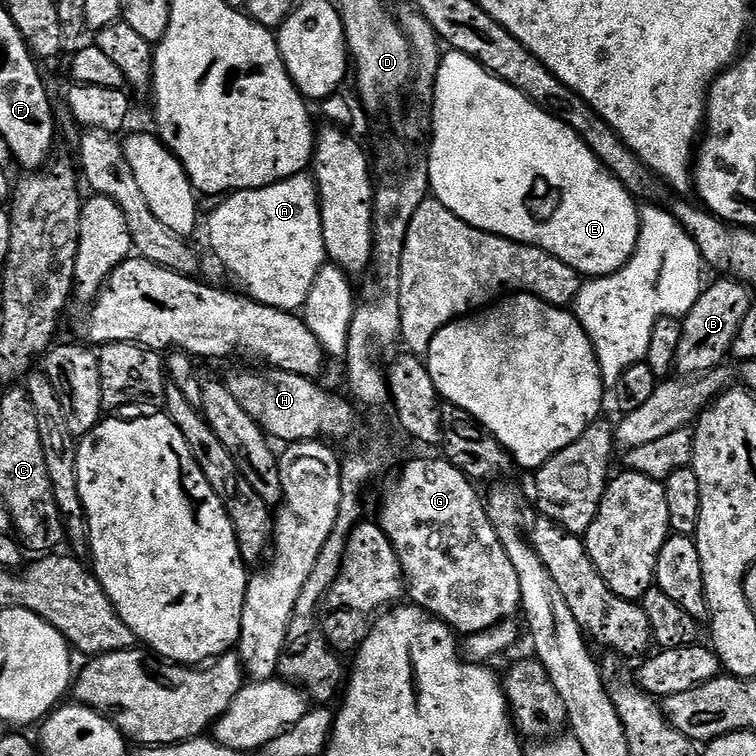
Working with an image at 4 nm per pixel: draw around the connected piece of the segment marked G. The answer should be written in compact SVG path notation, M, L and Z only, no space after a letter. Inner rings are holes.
M447 458L439 459L412 460L401 470L400 477L396 480L396 485L389 490L388 497L384 500L384 513L378 517L378 523L381 530L386 534L386 538L390 538L390 542L394 546L394 554L398 554L398 562L404 571L407 599L415 607L423 608L424 611L432 613L439 620L443 620L457 633L471 634L486 631L488 628L501 624L503 620L513 619L521 611L518 573L514 570L514 562L510 562L510 558L506 554L506 550L490 522L485 501L482 499L482 496L476 493L477 485L464 476L462 470L458 470Z

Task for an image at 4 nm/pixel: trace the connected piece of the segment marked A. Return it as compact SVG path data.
M311 175L291 176L265 188L225 195L208 218L208 244L213 254L251 300L283 312L303 309L315 276L326 263L320 195Z

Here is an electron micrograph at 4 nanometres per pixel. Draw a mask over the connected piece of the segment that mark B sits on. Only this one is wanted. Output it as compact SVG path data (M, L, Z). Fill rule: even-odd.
M716 278L712 285L705 287L701 291L698 302L694 302L692 309L683 316L682 343L678 346L678 358L676 359L675 371L684 378L699 378L707 373L715 372L721 367L720 364L725 359L729 359L732 351L734 338L738 338L738 330L746 318L749 310L754 307L752 300L753 293L748 285L741 284L740 281L731 278Z

